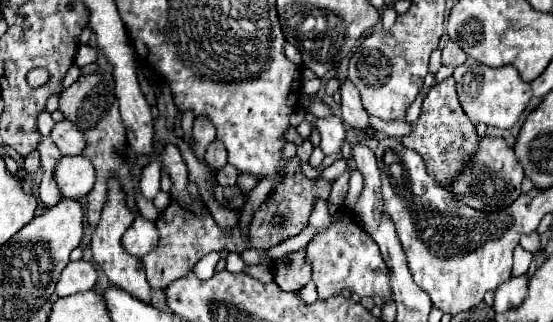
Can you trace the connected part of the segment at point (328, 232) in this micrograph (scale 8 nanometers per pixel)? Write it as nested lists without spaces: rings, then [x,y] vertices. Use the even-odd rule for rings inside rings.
[[[318,198],[308,220],[308,228],[314,228],[316,234],[306,246],[306,262],[312,266],[312,280],[318,288],[318,298],[326,300],[348,290],[358,296],[370,296],[388,302],[392,298],[390,270],[380,254],[378,244],[358,226],[356,220],[352,220],[348,212],[340,212],[336,222],[330,218],[328,202]]]

